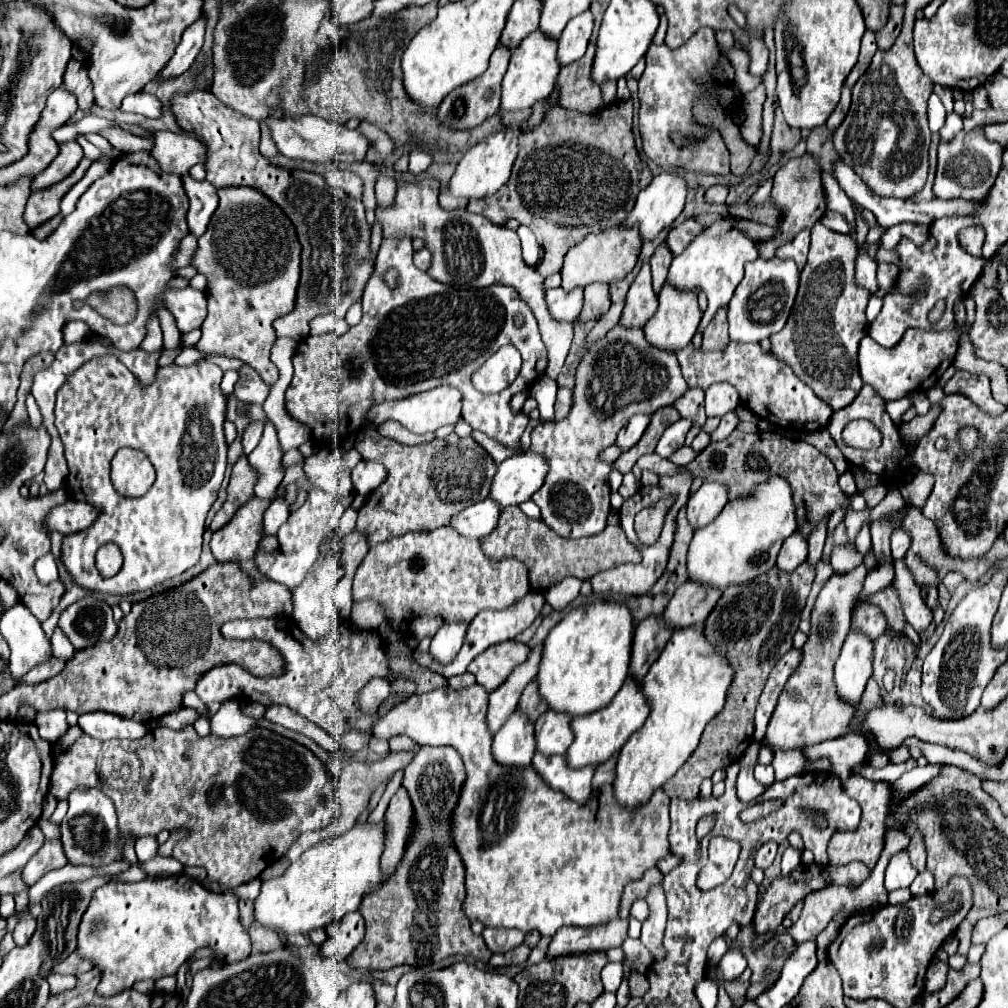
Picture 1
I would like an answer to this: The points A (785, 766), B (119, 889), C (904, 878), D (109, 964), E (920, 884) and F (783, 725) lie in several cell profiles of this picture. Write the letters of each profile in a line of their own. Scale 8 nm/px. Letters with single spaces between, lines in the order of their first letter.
A
B D
C
E
F

